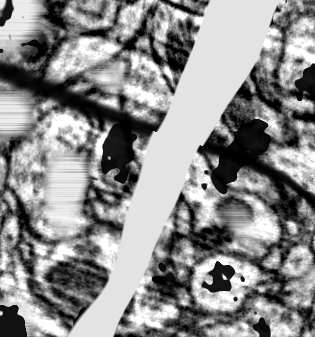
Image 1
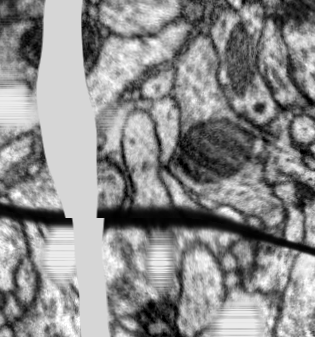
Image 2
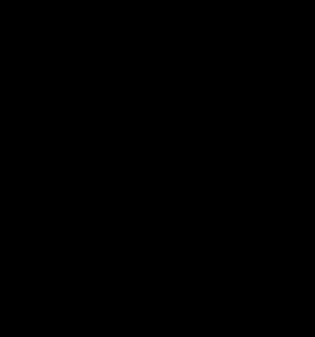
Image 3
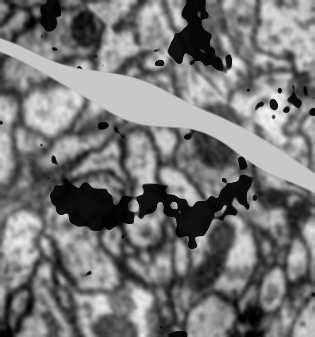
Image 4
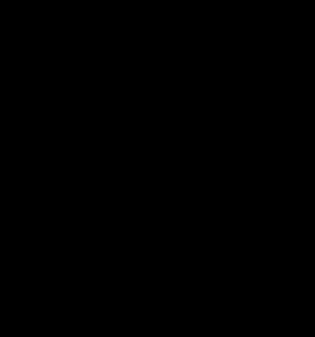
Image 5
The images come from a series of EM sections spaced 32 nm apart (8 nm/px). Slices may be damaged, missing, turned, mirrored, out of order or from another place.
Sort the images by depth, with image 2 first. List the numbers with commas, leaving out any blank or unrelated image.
2, 4, 1

